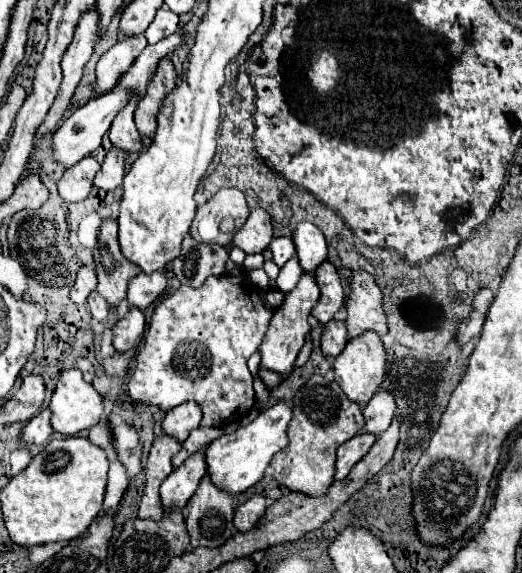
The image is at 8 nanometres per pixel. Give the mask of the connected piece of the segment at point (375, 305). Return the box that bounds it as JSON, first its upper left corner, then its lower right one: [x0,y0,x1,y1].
[347,272,387,338]

